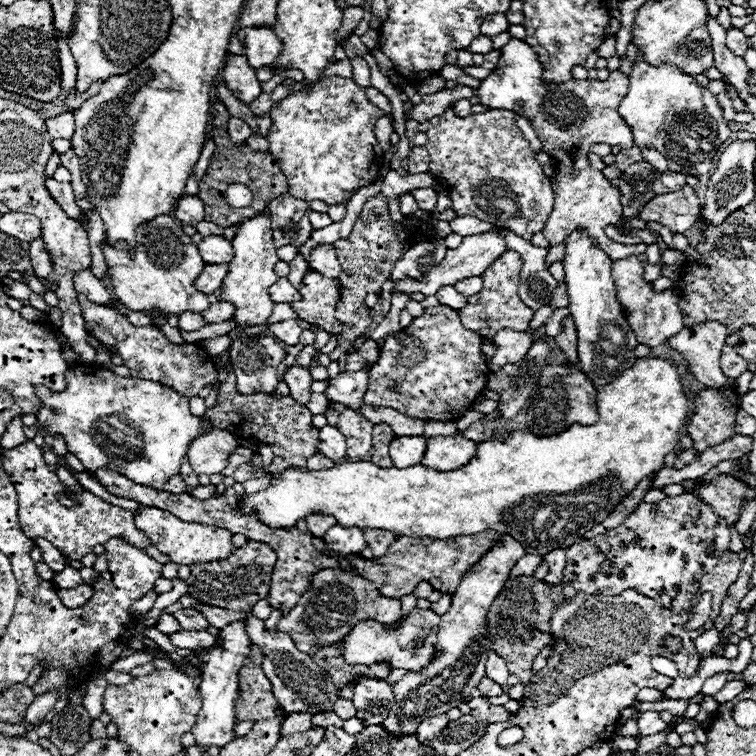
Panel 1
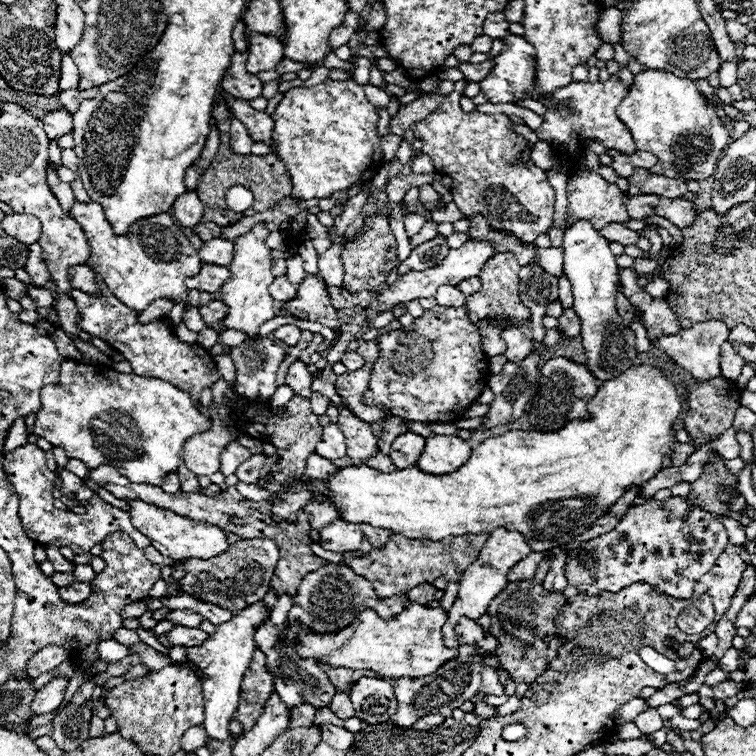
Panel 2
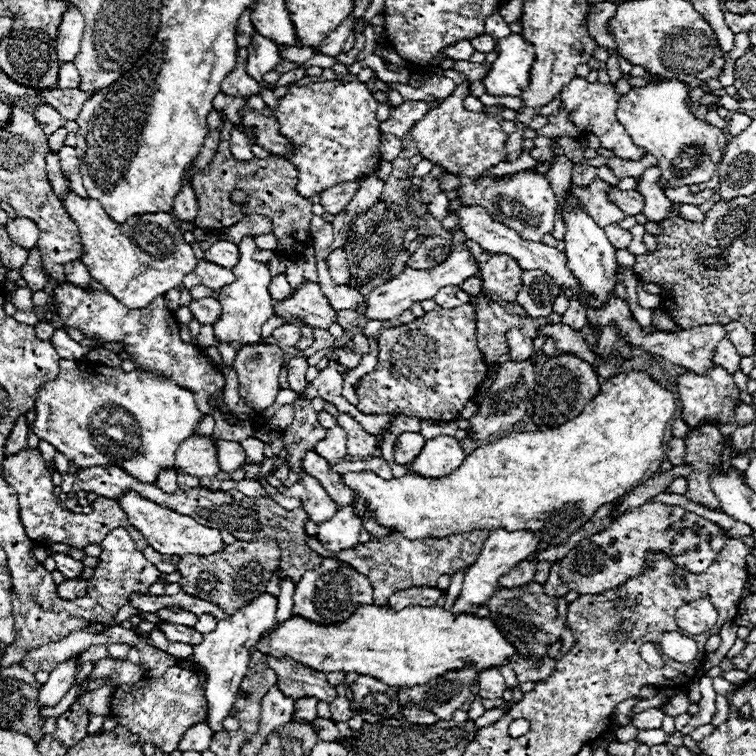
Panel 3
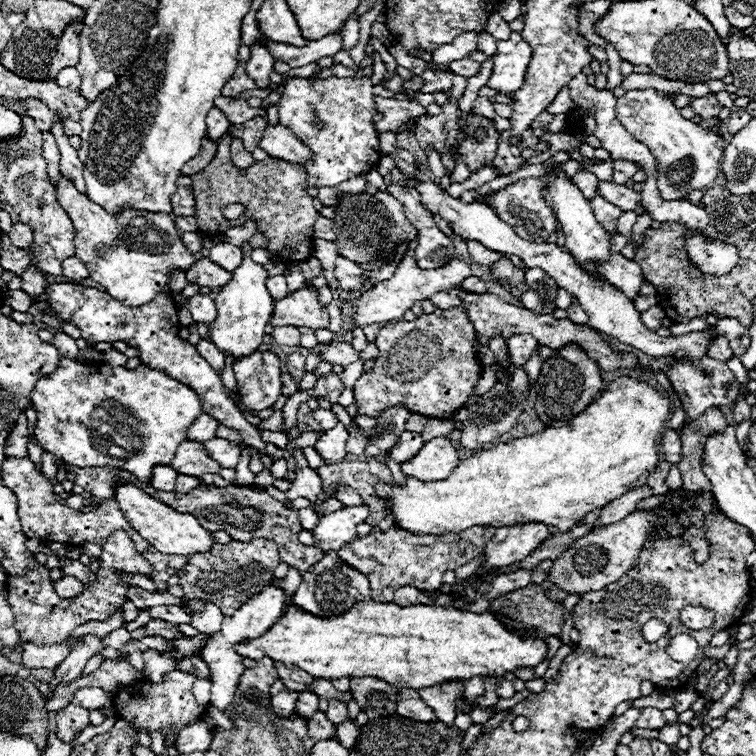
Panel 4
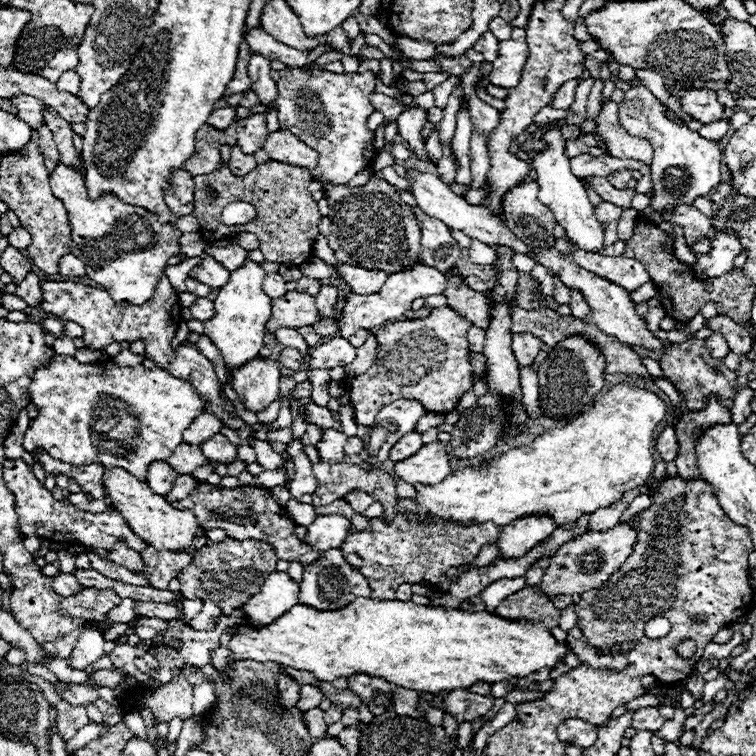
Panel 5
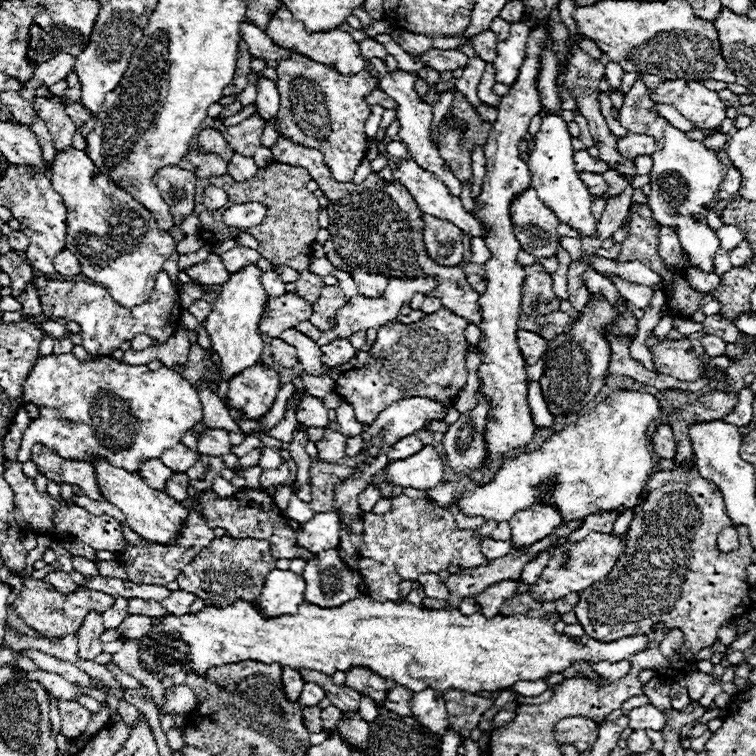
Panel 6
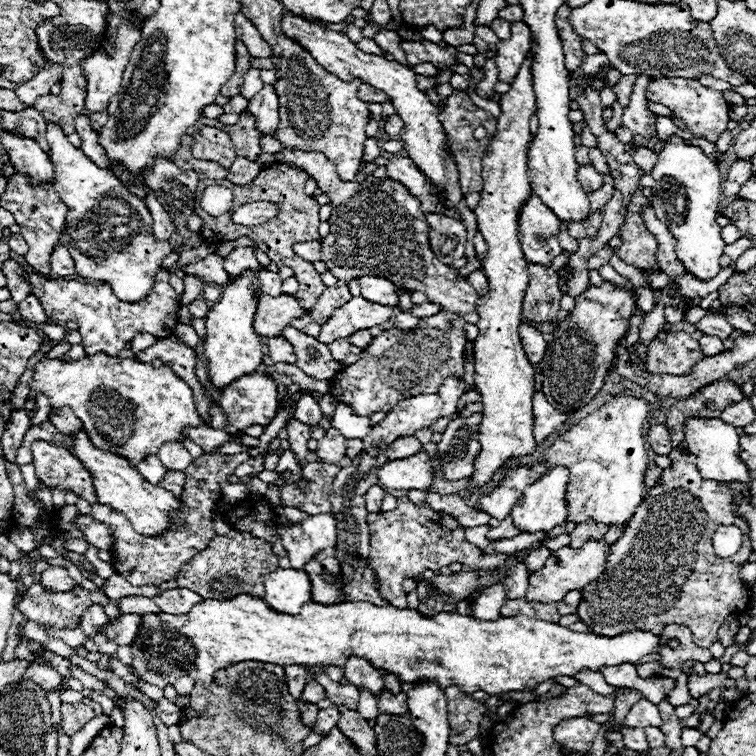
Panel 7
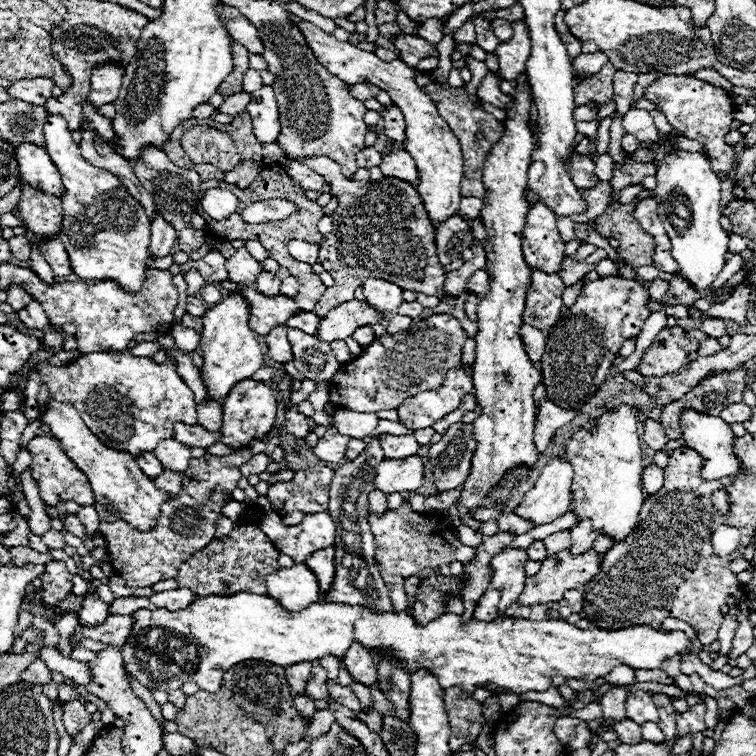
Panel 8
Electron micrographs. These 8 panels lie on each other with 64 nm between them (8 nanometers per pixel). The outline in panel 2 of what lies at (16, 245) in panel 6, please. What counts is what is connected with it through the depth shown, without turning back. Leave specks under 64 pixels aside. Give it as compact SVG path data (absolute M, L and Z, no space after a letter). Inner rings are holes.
M30 214L4 216L2 228L6 230L8 236L14 236L14 240L18 240L26 246L38 242L38 238L40 238L40 222L38 222L38 218L34 218Z

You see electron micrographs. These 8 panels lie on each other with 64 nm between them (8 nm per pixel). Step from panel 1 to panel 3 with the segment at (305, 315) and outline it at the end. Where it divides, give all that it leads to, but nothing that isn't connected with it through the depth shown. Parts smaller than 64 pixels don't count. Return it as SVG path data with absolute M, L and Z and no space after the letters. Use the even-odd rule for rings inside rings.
M304 282L288 300L276 302L274 312L286 322L304 322L310 328L322 330L336 322L334 308L320 290L320 284L314 282Z

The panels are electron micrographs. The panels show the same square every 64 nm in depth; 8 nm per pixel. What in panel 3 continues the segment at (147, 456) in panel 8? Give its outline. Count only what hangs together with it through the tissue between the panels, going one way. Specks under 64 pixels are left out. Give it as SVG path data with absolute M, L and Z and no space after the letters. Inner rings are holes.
M168 468L168 470L162 470L158 472L158 480L156 480L156 486L162 488L162 492L176 492L176 470L174 468Z

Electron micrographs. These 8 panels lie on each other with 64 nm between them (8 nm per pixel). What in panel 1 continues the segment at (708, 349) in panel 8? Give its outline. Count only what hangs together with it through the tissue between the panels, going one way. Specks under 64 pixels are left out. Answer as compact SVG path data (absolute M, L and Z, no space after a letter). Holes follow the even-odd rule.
M724 344L724 348L722 348L722 372L736 380L746 370L746 366L748 366L748 362L742 356L738 356L732 350L732 346Z

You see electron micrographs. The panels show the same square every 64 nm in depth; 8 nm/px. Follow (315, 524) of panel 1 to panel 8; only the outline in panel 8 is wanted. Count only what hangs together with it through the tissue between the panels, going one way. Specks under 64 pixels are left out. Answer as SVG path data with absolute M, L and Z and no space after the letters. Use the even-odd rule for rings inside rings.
M292 406L290 410L286 410L286 428L290 434L294 434L296 438L304 440L306 434L310 432L310 420L298 412L298 406Z

